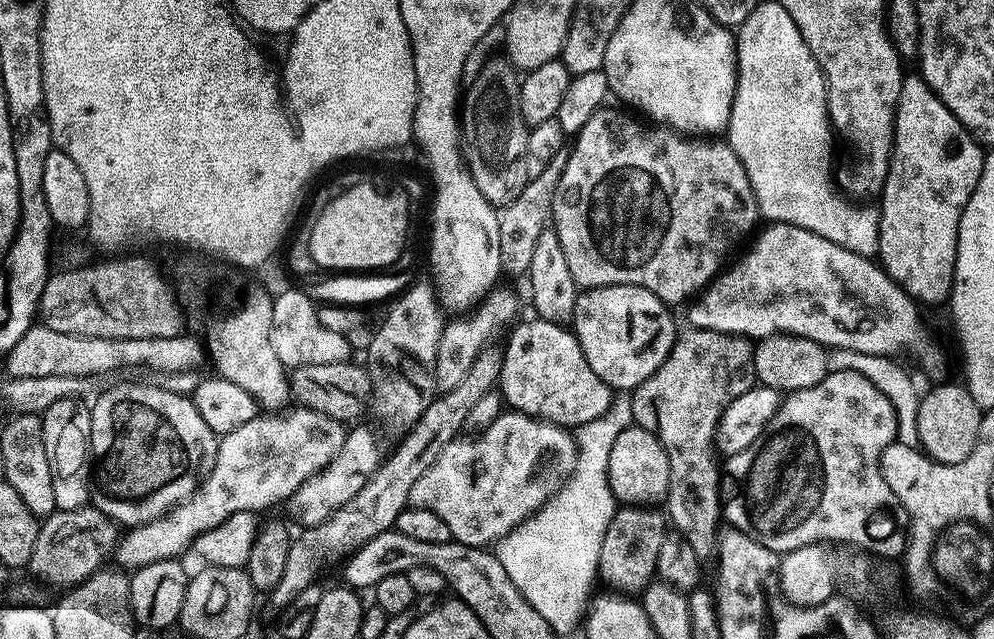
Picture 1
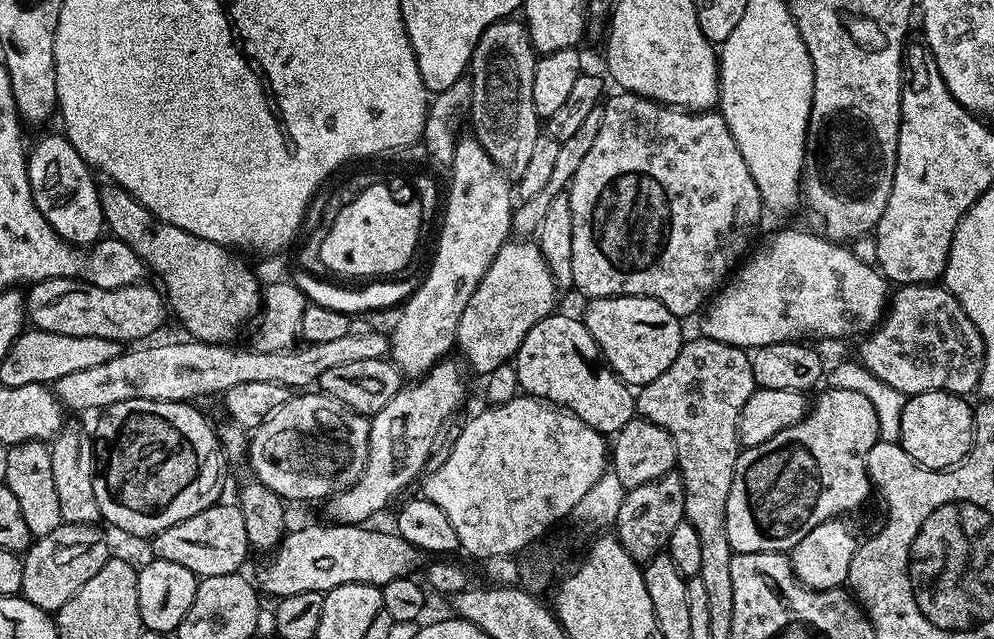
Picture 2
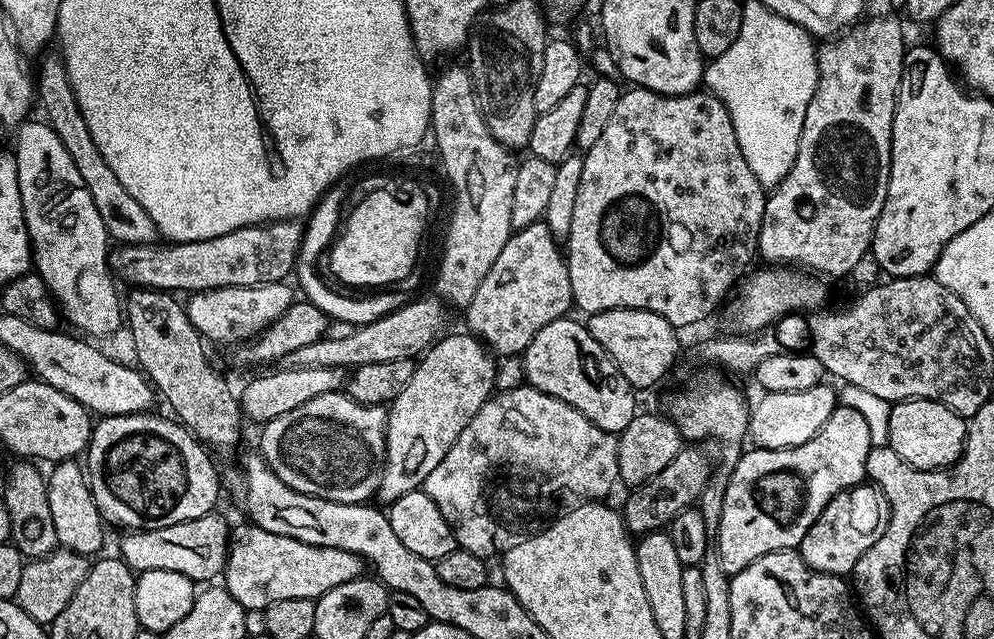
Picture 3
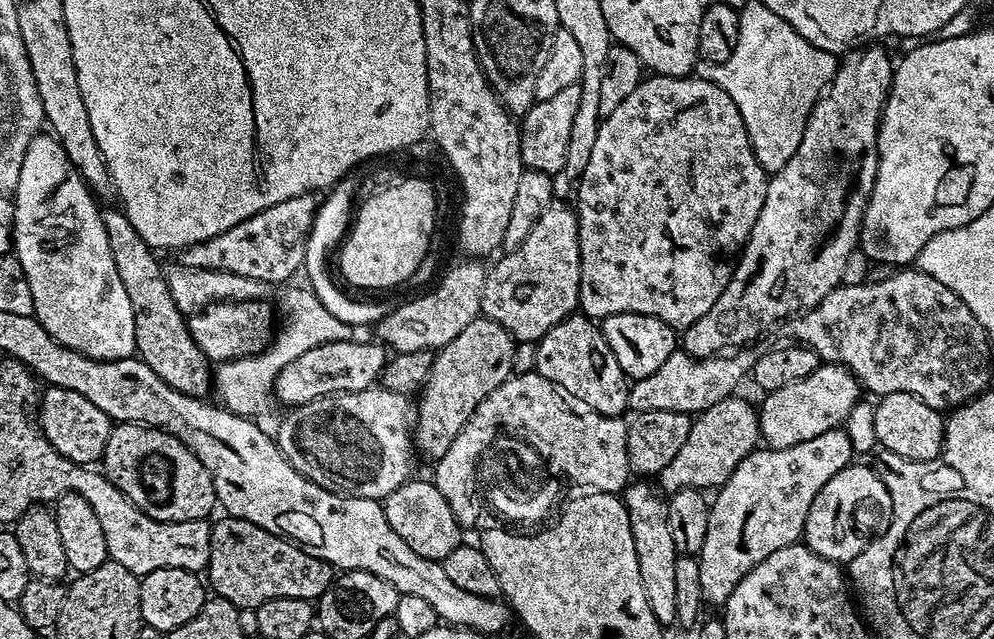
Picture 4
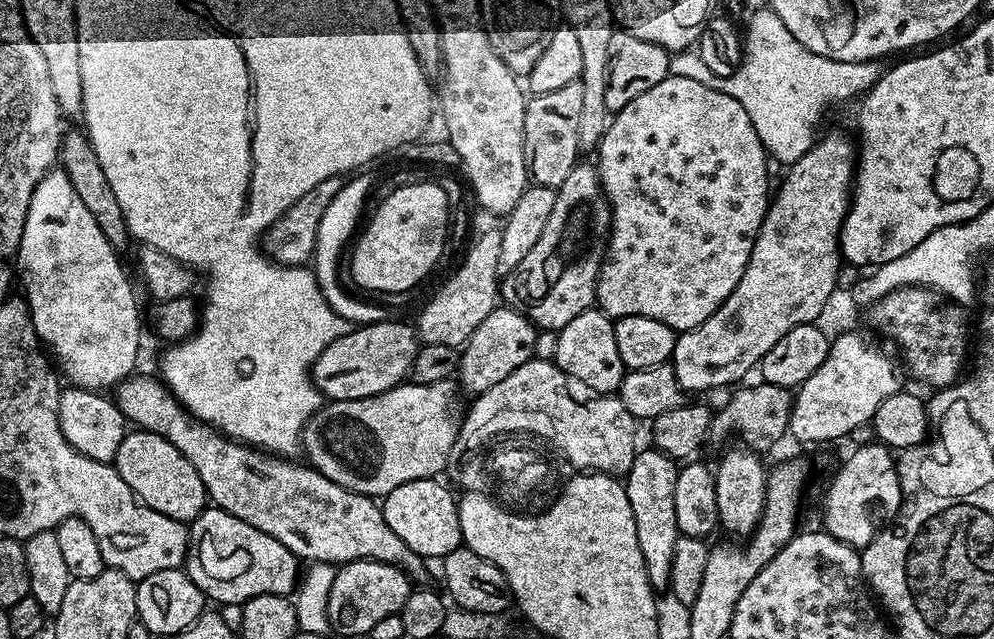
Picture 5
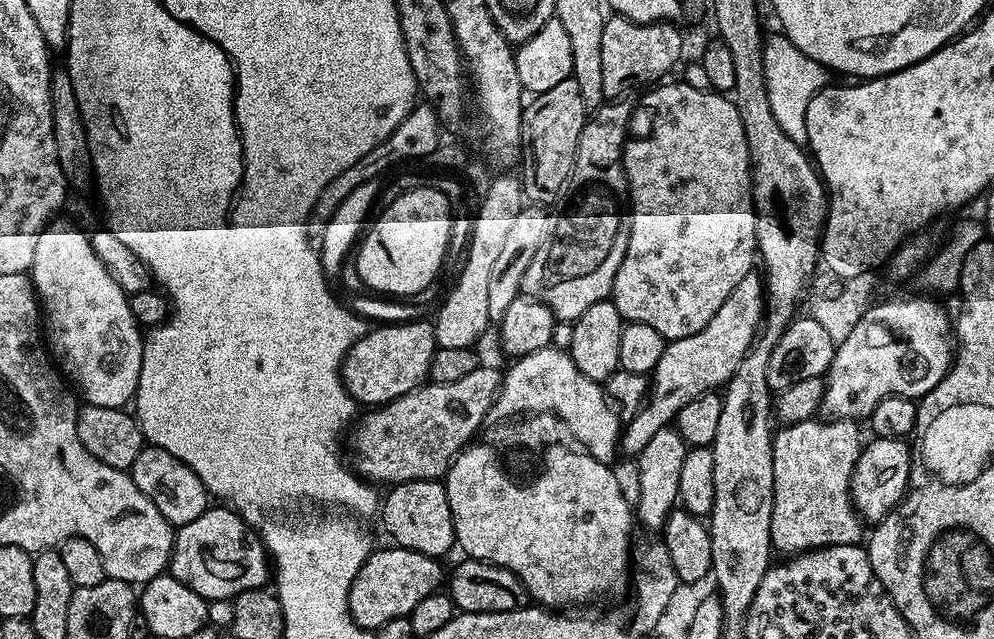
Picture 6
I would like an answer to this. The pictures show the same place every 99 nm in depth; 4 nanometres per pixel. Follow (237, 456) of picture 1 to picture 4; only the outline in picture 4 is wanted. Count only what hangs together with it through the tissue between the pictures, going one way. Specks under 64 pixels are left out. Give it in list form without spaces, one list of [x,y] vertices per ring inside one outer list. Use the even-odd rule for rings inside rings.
[[[373,386],[366,390],[358,390],[357,392],[336,392],[333,396],[323,396],[314,402],[306,402],[305,404],[297,404],[291,409],[292,412],[280,424],[280,429],[274,432],[276,445],[280,447],[280,452],[286,458],[286,462],[290,462],[290,466],[294,466],[294,470],[298,470],[298,474],[302,474],[310,482],[314,482],[318,486],[322,486],[331,492],[339,492],[341,496],[357,496],[358,498],[370,498],[371,500],[383,501],[394,490],[398,490],[398,486],[402,486],[404,481],[409,479],[412,468],[412,452],[414,456],[414,436],[410,431],[410,403],[409,397],[402,394],[394,393],[383,386]]]

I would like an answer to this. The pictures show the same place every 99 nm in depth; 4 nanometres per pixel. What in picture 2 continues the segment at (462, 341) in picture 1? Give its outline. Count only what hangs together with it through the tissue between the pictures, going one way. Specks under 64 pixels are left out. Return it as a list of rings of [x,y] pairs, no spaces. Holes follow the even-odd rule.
[[[528,238],[509,239],[498,250],[494,262],[490,262],[482,282],[470,302],[466,302],[466,310],[462,310],[456,348],[464,355],[463,363],[481,374],[509,363],[522,346],[522,338],[526,338],[542,318],[553,315],[556,295],[556,279],[550,274],[540,247]]]

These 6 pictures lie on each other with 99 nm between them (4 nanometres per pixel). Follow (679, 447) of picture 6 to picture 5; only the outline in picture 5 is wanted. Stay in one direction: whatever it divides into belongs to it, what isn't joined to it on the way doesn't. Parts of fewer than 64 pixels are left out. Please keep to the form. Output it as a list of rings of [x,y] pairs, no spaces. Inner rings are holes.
[[[655,446],[637,451],[630,470],[623,477],[626,498],[630,498],[630,510],[634,510],[634,530],[638,530],[638,546],[642,550],[642,562],[646,562],[646,574],[653,589],[668,588],[670,566],[674,562],[674,542],[680,537],[678,522],[674,518],[674,482],[678,471],[677,461]]]

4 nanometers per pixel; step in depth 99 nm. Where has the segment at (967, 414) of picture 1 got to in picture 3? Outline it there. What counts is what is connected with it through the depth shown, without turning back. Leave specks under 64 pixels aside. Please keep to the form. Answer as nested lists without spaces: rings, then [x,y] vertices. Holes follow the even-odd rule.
[[[907,399],[893,403],[888,412],[887,447],[894,449],[906,463],[925,470],[951,468],[966,447],[968,425],[948,405],[927,399]]]

